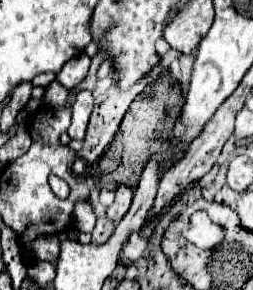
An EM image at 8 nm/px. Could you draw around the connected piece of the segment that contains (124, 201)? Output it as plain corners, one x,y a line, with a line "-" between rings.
121,183
119,189
117,189
117,195
115,195
113,205
107,209
109,219
115,219
115,221
119,223
119,221
123,219
123,215
127,213
127,209
129,209
129,205
131,205
131,199
133,199
133,187

